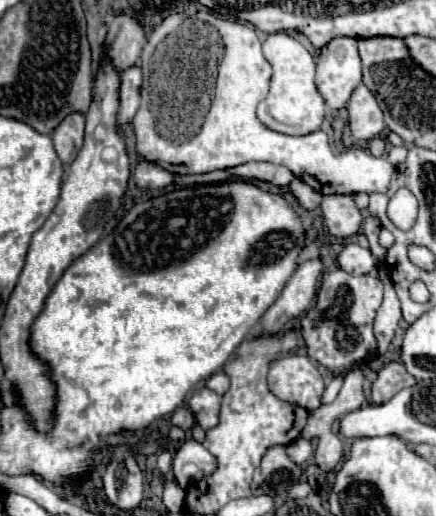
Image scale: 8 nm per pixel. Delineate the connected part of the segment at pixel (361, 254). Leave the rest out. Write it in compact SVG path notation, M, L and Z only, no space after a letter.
M355 242L347 244L341 250L341 254L337 256L337 262L339 262L341 270L345 270L349 274L355 274L355 276L359 276L359 274L371 274L377 268L373 254L367 248L361 248Z

